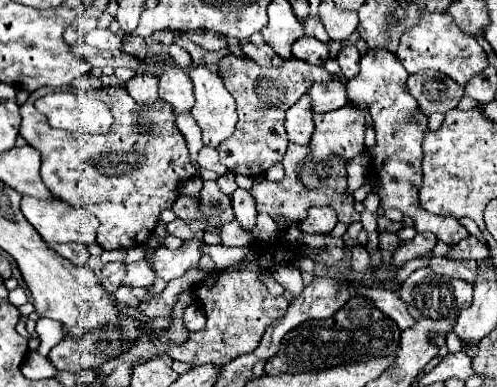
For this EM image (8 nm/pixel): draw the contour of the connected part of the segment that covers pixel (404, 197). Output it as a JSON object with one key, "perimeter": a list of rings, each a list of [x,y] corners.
{"perimeter":[[[369,50],[361,62],[361,70],[355,78],[347,80],[347,96],[353,104],[369,104],[369,112],[373,118],[373,130],[375,130],[375,146],[367,150],[371,156],[371,168],[367,176],[375,178],[377,184],[373,184],[375,194],[381,198],[381,208],[397,208],[405,216],[409,216],[415,224],[417,232],[433,232],[441,242],[445,244],[457,244],[463,238],[469,236],[467,228],[461,226],[459,220],[453,220],[451,216],[433,216],[425,212],[419,206],[417,194],[421,188],[421,140],[427,130],[427,116],[421,114],[417,100],[409,94],[405,88],[407,72],[397,60],[395,54],[385,50]]]}

